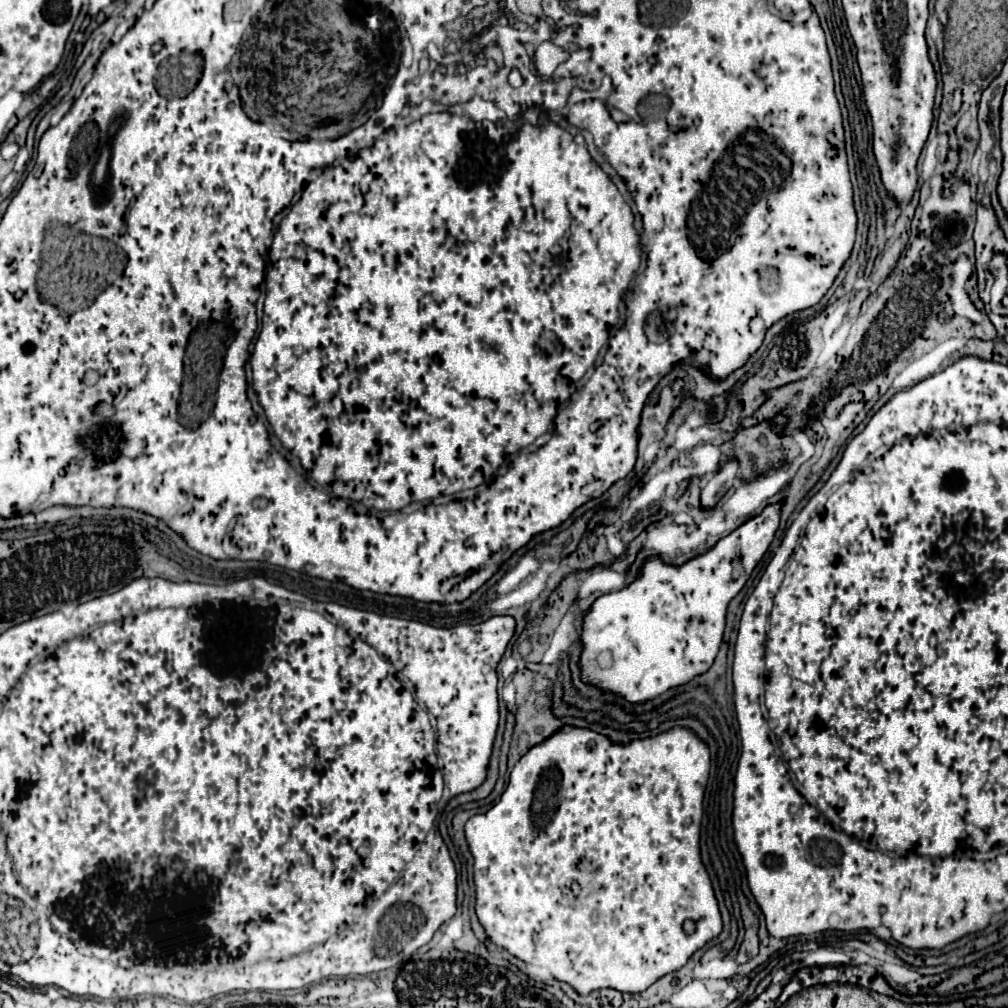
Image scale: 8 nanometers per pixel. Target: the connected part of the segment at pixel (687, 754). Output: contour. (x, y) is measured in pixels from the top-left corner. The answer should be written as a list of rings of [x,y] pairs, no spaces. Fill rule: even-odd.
[[[560,726],[552,736],[534,744],[512,768],[508,786],[502,792],[500,800],[488,812],[476,814],[466,822],[466,840],[476,860],[474,862],[476,916],[484,932],[488,934],[490,942],[496,944],[498,948],[512,952],[512,956],[516,956],[518,960],[538,964],[538,966],[548,966],[556,980],[566,982],[580,996],[586,996],[592,990],[600,990],[600,988],[614,988],[622,994],[644,992],[662,976],[680,970],[696,950],[700,950],[704,944],[708,944],[712,938],[716,938],[722,932],[722,914],[716,904],[716,896],[712,892],[710,876],[700,860],[700,820],[704,812],[702,802],[704,802],[704,788],[708,782],[708,768],[710,768],[708,744],[704,744],[704,740],[696,736],[696,732],[688,732],[688,728],[680,728],[680,726],[670,728],[652,738],[630,740],[628,744],[614,744],[608,736],[588,728]],[[562,886],[566,886],[568,890],[562,892]],[[686,920],[694,920],[696,924],[694,936],[688,936],[684,932],[682,924]]]

